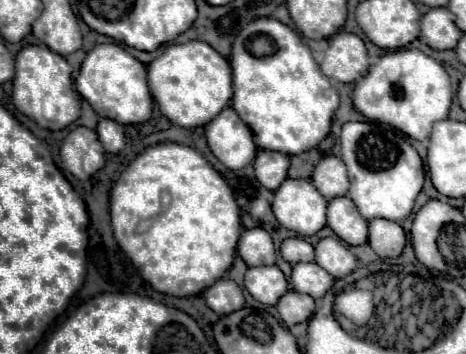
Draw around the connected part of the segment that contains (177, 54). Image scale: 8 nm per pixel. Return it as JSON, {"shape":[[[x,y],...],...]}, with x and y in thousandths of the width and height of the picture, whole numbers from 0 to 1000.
{"shape":[[[438,116],[365,127],[315,189],[318,246],[330,285],[348,325],[382,359],[412,364],[451,347],[498,280],[494,178]]]}

